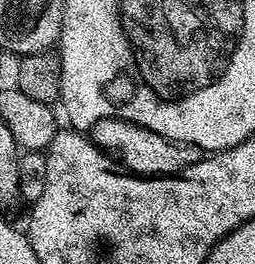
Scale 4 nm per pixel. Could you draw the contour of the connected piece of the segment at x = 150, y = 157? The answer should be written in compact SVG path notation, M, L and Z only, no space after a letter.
M118 114L103 116L89 131L91 143L110 154L126 171L136 176L173 176L186 173L198 160L203 159L203 149L195 144L178 144L167 140L148 128L142 128L131 120L124 120Z

